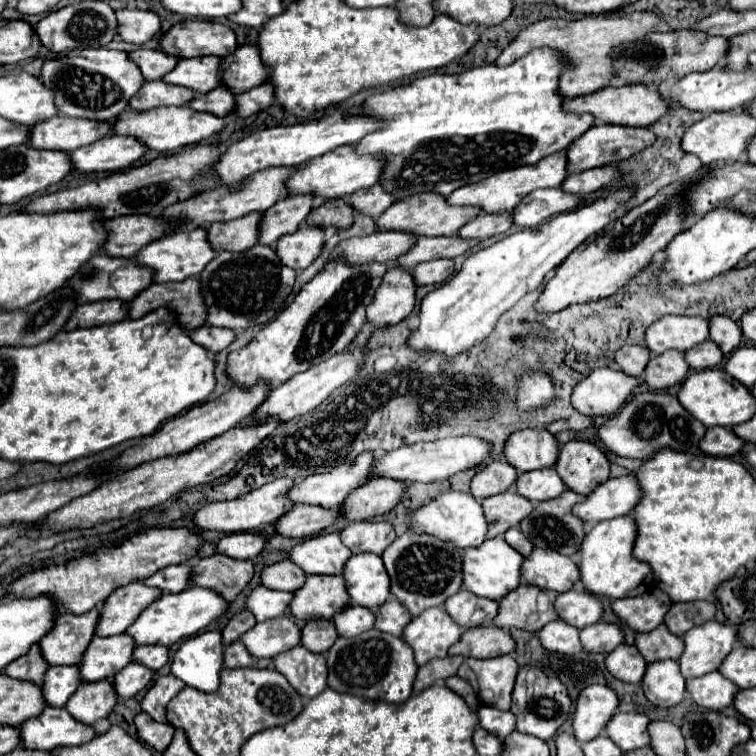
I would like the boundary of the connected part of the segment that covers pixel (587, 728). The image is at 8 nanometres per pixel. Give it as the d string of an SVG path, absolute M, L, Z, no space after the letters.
M593 684L587 686L575 706L575 718L573 718L573 734L579 742L589 742L597 738L607 722L617 712L619 698L609 686Z

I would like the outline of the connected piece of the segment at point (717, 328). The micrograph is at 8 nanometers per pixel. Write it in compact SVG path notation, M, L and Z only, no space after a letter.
M713 316L709 320L709 324L711 324L709 338L721 346L723 354L731 354L735 348L741 346L743 332L741 332L739 324L733 322L729 316Z

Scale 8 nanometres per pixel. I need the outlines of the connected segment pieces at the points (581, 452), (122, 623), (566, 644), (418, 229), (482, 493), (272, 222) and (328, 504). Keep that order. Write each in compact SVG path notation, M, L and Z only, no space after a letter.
M573 440L561 448L555 470L569 490L587 496L609 478L609 460L595 444Z
M129 582L115 588L115 592L105 600L101 608L97 636L123 634L137 620L137 616L161 594L163 592L159 588L145 586L143 582Z
M555 620L555 622L547 624L539 632L539 640L541 640L543 648L551 650L551 652L559 652L559 654L583 652L583 646L579 640L579 628L563 622L563 620Z
M427 192L423 196L409 196L407 200L395 202L383 216L375 220L377 232L407 232L413 236L455 236L461 226L465 226L469 220L479 216L475 208L467 206L449 206L443 196L435 196L433 192Z
M505 460L489 462L481 472L471 480L471 494L475 498L487 498L501 492L507 492L517 480L517 470Z
M287 196L287 200L277 200L267 212L263 212L259 222L259 244L273 246L281 236L291 234L305 222L315 200L299 200L299 196Z
M363 452L359 454L357 462L349 466L343 464L323 474L311 474L289 490L289 498L299 504L305 502L325 508L337 508L355 488L371 480L373 460L373 452Z

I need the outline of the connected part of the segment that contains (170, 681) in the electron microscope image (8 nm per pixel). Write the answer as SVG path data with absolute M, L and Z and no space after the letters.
M161 676L155 680L155 684L149 688L149 692L145 694L141 708L143 712L147 712L153 720L169 724L165 718L165 706L169 704L169 700L173 696L177 696L183 690L183 682L175 676Z

